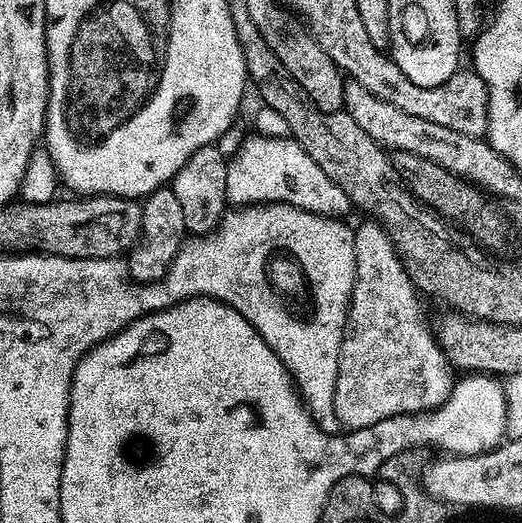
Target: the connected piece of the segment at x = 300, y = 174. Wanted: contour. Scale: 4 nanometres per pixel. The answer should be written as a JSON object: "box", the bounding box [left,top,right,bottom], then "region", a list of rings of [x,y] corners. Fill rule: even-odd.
{"box":[226,134,352,219],"region":[[[247,134],[235,155],[226,164],[226,198],[238,207],[263,204],[286,204],[342,219],[352,211],[350,198],[304,153],[295,139],[273,139],[270,135]]]}

